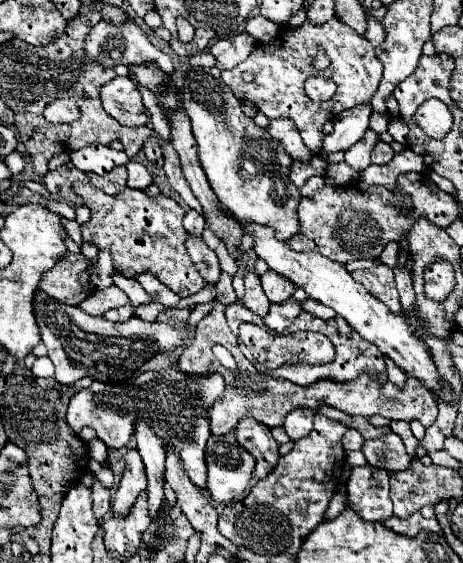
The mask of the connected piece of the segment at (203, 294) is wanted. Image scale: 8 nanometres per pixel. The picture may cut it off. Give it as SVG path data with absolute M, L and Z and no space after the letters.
M208 284L198 293L186 298L182 298L176 308L183 309L193 305L205 304L214 299L214 293L214 286Z

